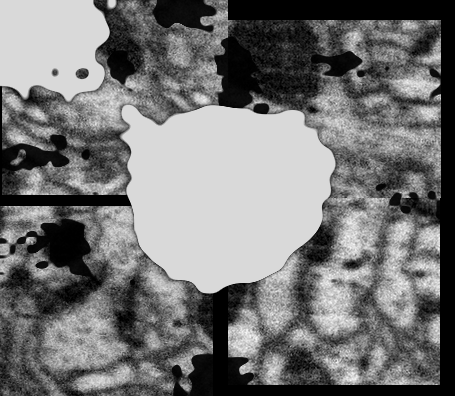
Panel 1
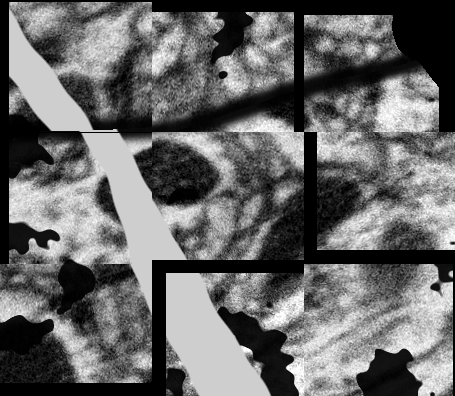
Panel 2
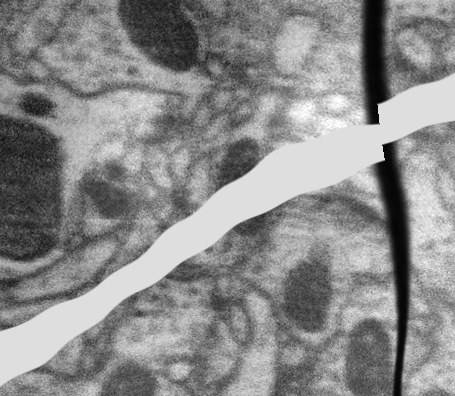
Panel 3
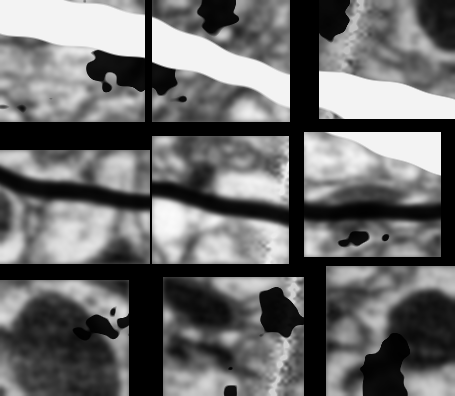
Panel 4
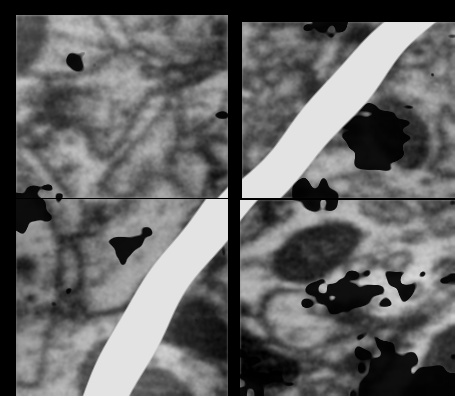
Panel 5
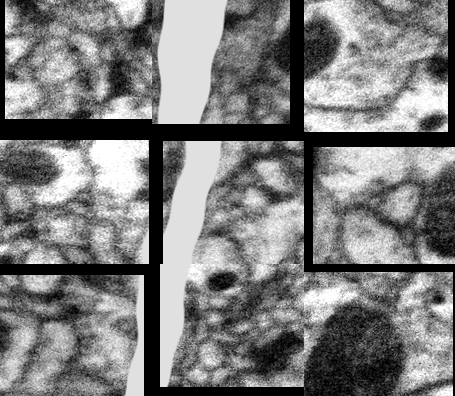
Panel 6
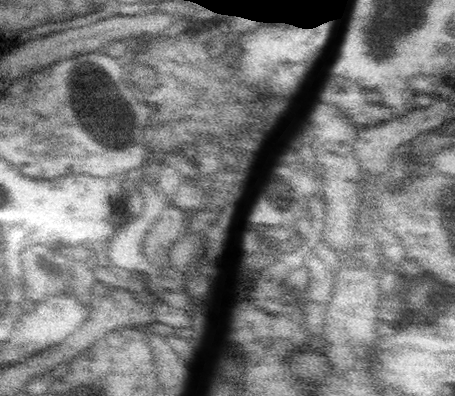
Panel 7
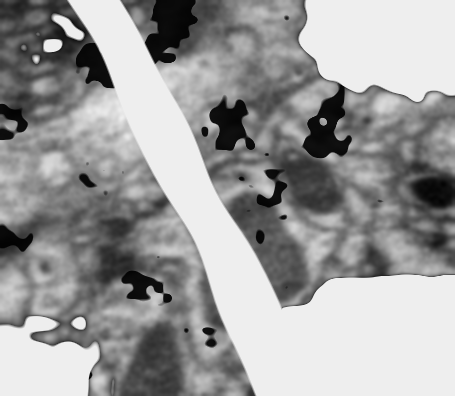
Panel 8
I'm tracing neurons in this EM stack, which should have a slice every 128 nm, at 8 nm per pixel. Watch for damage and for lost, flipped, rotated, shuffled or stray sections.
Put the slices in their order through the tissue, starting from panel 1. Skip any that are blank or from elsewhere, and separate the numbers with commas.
1, 8, 3, 7, 6, 4, 5, 2

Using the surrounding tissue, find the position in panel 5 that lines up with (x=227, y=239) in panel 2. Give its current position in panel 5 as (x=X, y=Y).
(x=278, y=324)

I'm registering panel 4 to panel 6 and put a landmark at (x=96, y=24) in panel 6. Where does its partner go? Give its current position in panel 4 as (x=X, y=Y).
(x=284, y=24)

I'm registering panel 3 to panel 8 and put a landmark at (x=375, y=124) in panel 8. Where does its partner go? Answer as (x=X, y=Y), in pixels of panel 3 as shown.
(x=154, y=124)

